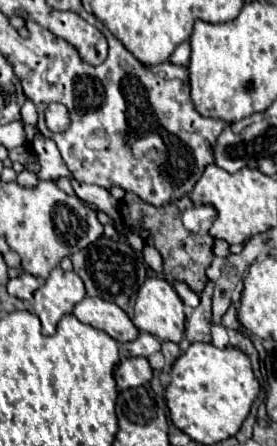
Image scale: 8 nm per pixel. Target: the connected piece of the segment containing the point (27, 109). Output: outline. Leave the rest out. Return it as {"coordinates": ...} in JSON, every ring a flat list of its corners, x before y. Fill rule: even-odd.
{"coordinates":[[27,98,25,104,21,106,21,118,23,118,23,122,29,124,29,126,35,126,35,124,37,124,37,110,35,110,35,104,33,104,29,98]]}

